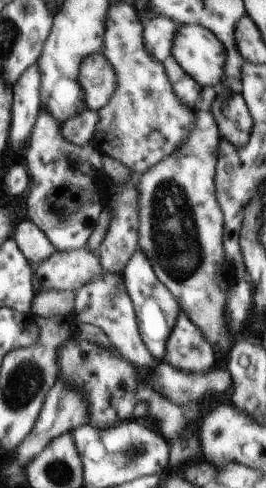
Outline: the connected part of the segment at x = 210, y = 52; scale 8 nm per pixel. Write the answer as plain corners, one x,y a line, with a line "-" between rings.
193,23
181,24
174,39
172,56
202,87
221,86
227,50
210,29

